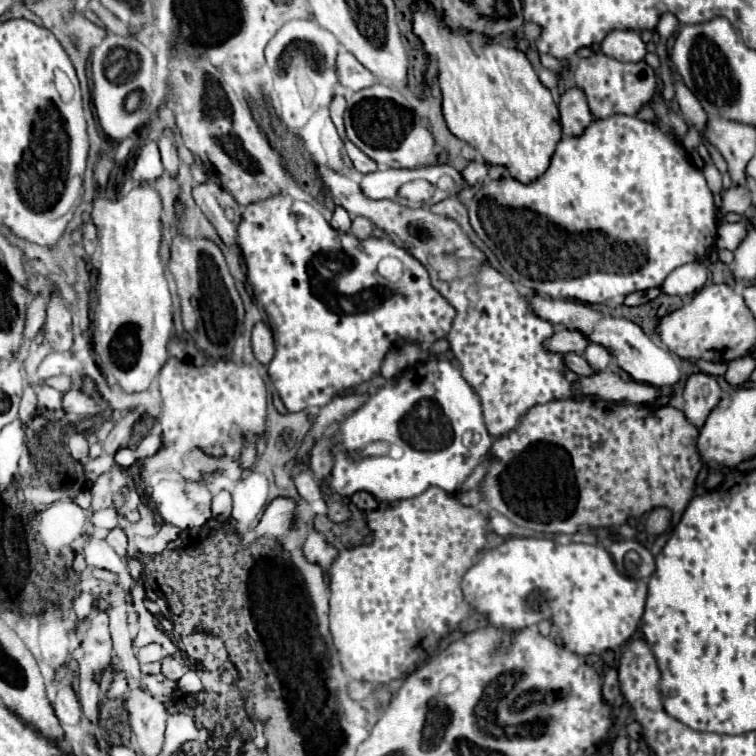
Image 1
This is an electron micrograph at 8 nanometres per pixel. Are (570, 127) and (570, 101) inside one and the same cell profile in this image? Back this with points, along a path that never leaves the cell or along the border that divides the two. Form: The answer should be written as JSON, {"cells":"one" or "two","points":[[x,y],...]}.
{"cells":"one","points":[[566,113]]}

